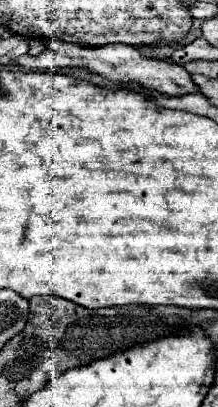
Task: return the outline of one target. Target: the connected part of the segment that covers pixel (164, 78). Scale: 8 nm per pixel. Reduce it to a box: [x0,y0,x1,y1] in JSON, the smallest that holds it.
[19,38,199,96]

